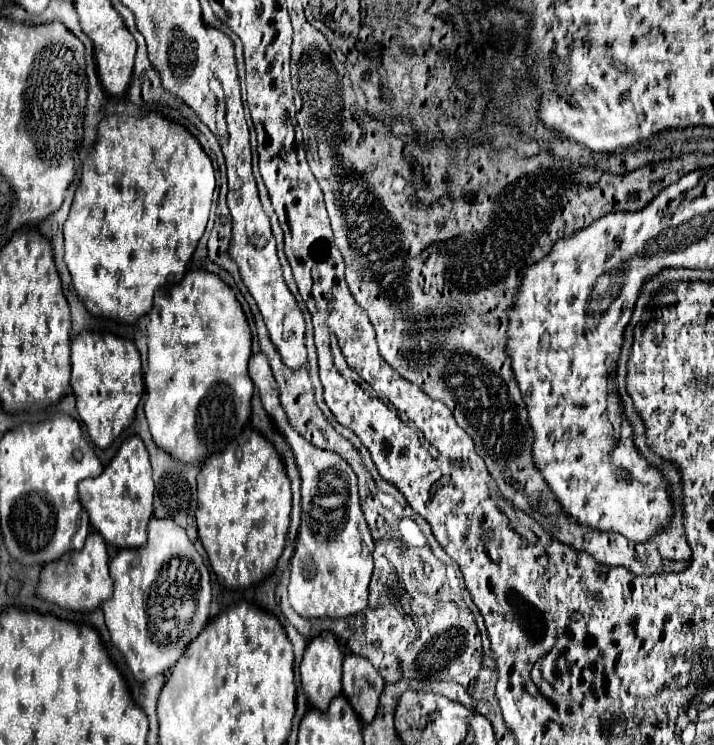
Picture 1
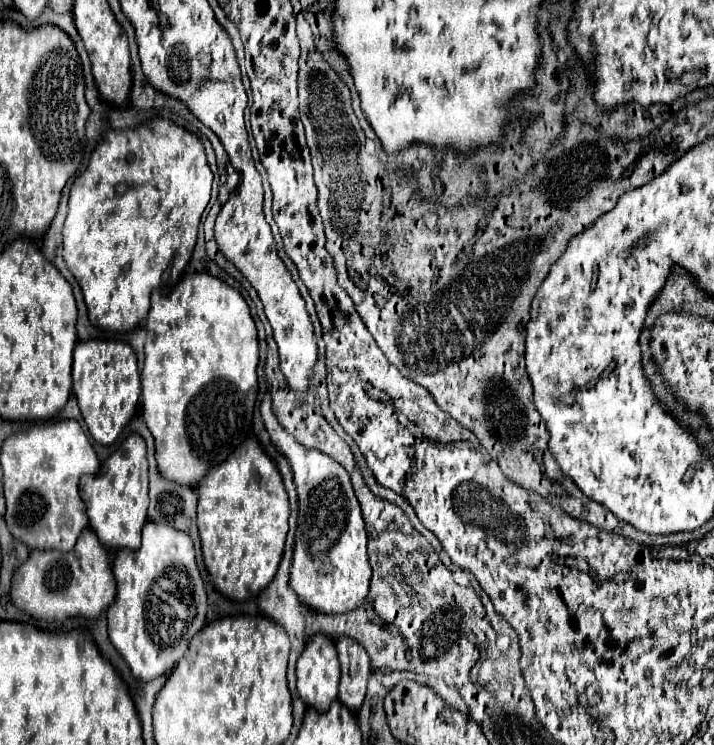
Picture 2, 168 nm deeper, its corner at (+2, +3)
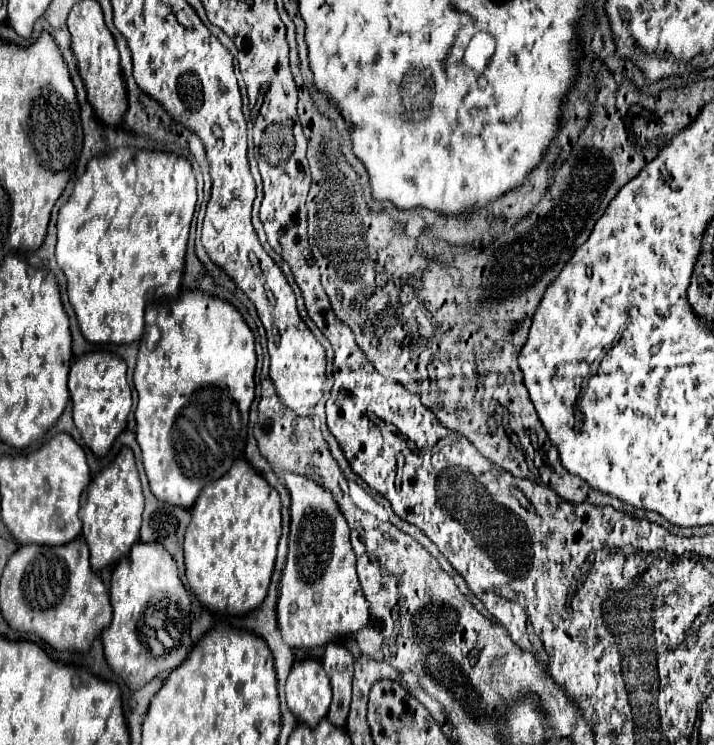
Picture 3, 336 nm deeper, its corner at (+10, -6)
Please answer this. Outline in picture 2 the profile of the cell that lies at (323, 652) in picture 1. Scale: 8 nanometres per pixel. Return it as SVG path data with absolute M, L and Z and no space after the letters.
M315 634L297 660L297 694L315 710L329 710L339 688L339 660L335 644L325 634Z

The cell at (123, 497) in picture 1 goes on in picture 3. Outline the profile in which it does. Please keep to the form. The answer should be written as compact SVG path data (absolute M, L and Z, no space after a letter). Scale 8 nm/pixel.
M123 447L121 453L113 459L113 463L103 471L99 471L89 483L85 495L85 507L81 511L83 537L91 551L93 571L103 569L105 565L113 565L121 557L129 555L131 545L139 541L142 513L143 492L135 467L135 457L129 447Z

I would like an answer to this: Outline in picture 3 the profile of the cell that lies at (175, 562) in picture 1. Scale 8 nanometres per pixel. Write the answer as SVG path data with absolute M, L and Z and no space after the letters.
M137 541L129 555L121 559L111 575L111 605L113 621L101 631L101 641L105 649L105 659L109 667L127 683L131 691L141 689L145 683L161 675L163 671L173 671L191 653L193 643L189 637L191 629L191 599L181 583L175 559L161 547L161 543L141 543Z

